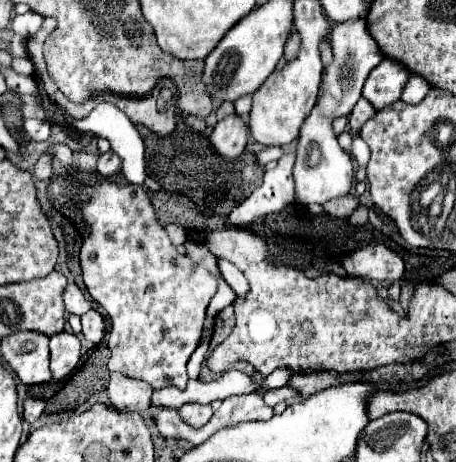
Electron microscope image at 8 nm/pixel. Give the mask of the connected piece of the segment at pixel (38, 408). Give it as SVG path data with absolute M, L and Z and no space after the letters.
M28 397L28 399L24 401L24 419L26 419L28 423L34 423L34 421L44 413L44 407L46 407L46 403L44 403L42 399Z

